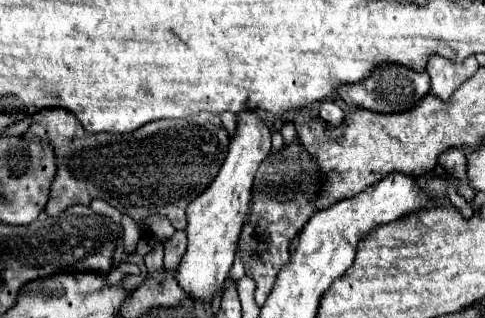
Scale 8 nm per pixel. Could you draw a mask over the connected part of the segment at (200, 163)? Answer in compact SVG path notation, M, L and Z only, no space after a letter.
M62 107L36 113L26 137L48 139L58 157L48 215L62 213L68 205L90 205L92 199L102 199L128 213L142 229L146 229L142 219L148 215L166 215L174 229L184 229L188 203L212 183L230 141L222 125L176 125L176 121L152 121L136 129L130 139L128 135L88 133L76 115Z

